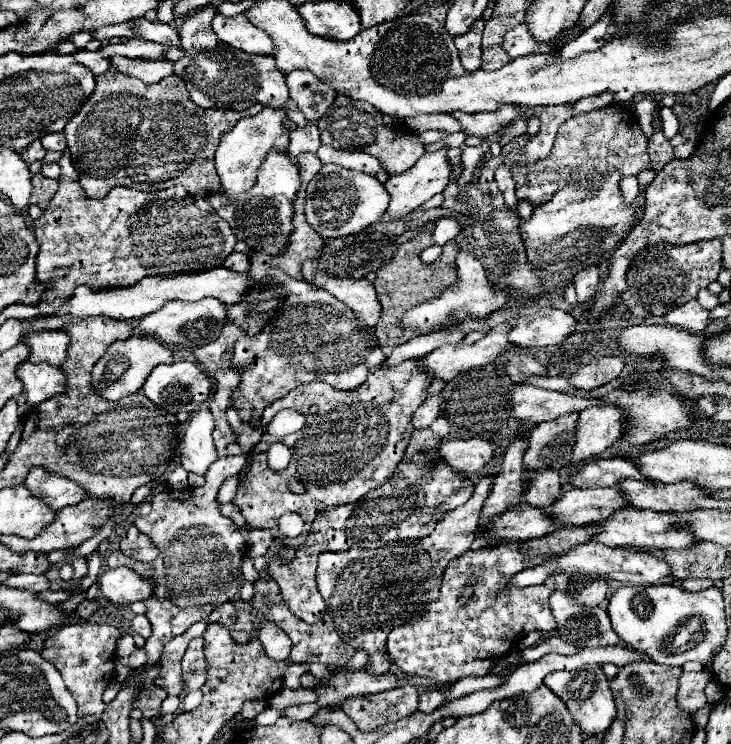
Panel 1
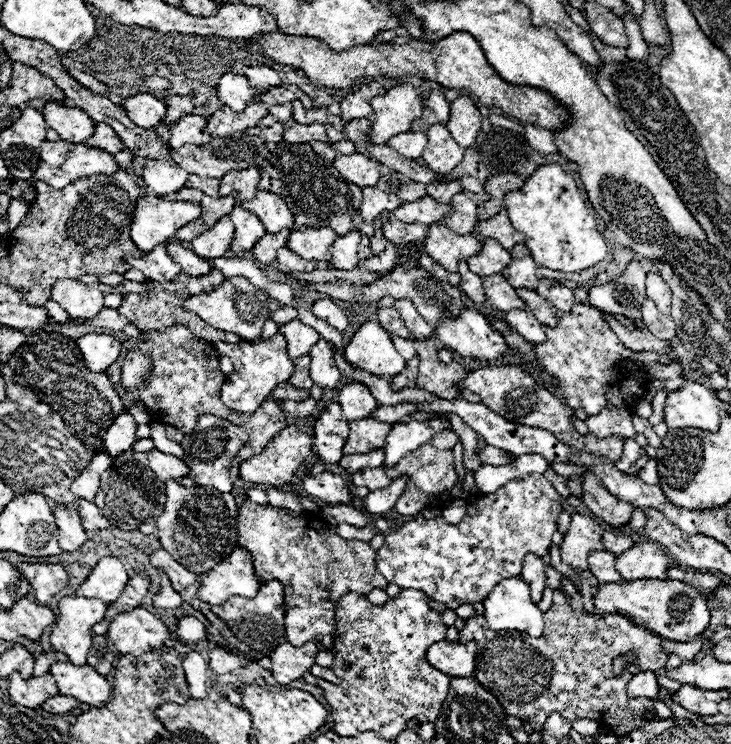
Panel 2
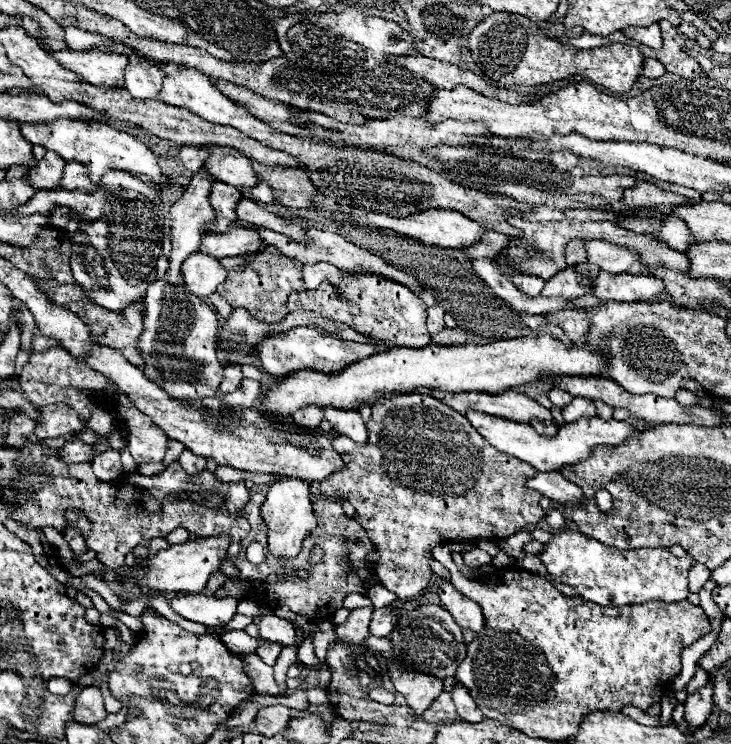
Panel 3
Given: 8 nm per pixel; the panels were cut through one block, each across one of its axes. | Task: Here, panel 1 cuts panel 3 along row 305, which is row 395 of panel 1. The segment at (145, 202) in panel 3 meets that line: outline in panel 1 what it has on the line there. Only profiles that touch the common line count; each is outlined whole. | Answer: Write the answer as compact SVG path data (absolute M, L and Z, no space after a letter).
M130 336L126 340L114 342L106 354L96 362L92 372L92 390L102 396L104 400L120 400L124 396L136 394L142 390L146 376L158 364L172 364L172 350L170 346L158 344L158 340L150 340L148 336Z

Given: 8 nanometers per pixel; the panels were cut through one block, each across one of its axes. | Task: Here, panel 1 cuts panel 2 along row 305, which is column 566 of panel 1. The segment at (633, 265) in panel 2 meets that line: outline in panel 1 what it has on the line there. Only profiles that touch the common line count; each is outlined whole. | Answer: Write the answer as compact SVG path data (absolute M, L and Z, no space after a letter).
M566 590L552 592L550 608L552 608L552 614L558 622L556 634L574 646L614 646L620 642L618 634L612 630L608 612L604 608L590 608L590 606L576 604L572 592L566 592Z

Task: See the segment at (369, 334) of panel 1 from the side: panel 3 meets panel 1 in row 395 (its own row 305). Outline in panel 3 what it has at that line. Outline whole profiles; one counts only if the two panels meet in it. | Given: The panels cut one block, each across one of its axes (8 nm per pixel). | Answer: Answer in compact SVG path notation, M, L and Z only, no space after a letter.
M254 252L254 254L226 257L219 259L226 268L226 280L218 286L218 294L222 294L232 308L246 308L260 322L282 322L288 314L286 300L292 292L304 290L302 280L302 264L292 262L292 258L284 258L280 252Z

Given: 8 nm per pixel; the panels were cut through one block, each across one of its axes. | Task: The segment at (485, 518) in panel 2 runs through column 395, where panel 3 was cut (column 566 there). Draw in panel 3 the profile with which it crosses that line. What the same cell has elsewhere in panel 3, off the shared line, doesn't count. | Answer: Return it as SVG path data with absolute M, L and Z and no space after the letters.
M554 530L554 538L544 544L540 560L552 578L574 586L584 600L600 606L642 604L650 600L684 600L688 596L688 570L696 562L690 554L676 558L662 548L618 550L590 536L582 536L576 530Z

